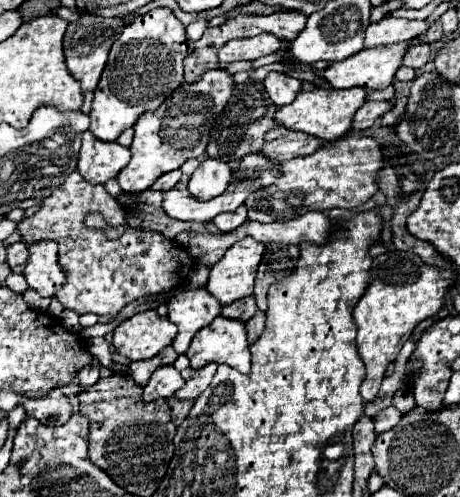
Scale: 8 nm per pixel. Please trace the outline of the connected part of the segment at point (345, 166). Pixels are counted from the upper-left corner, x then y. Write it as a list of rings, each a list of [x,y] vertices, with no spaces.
[[[350,133],[346,135],[346,139],[324,143],[312,155],[280,163],[282,175],[272,185],[250,193],[244,201],[248,219],[274,223],[294,219],[308,211],[330,211],[334,207],[356,209],[364,205],[378,191],[378,185],[374,185],[374,177],[382,167],[380,151],[382,149],[372,137]]]

